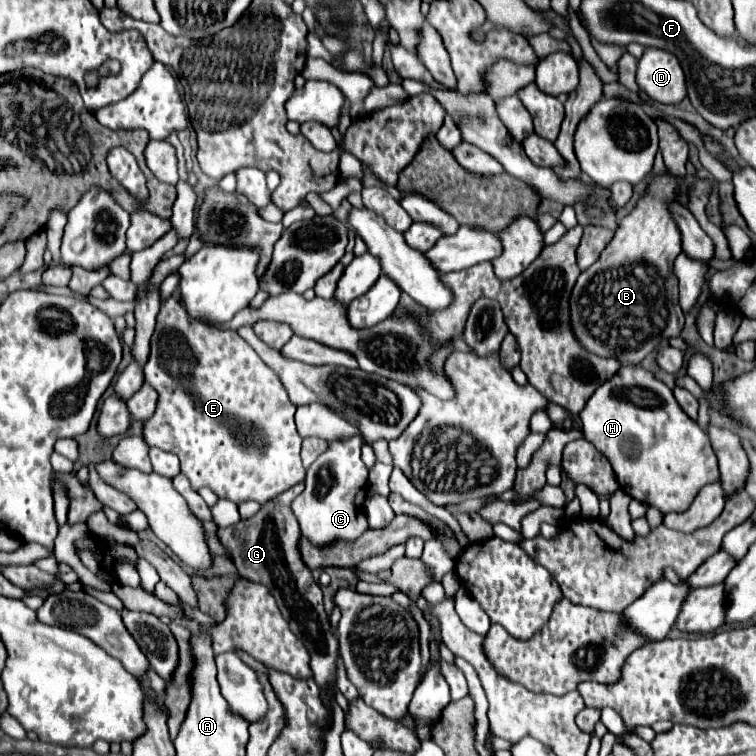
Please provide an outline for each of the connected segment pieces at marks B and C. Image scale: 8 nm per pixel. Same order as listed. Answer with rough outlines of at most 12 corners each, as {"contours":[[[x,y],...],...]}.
{"contours":[[[654,178],[570,294],[596,356],[640,364],[682,332],[666,212]],[[362,440],[330,442],[292,502],[316,546],[368,530]]]}

